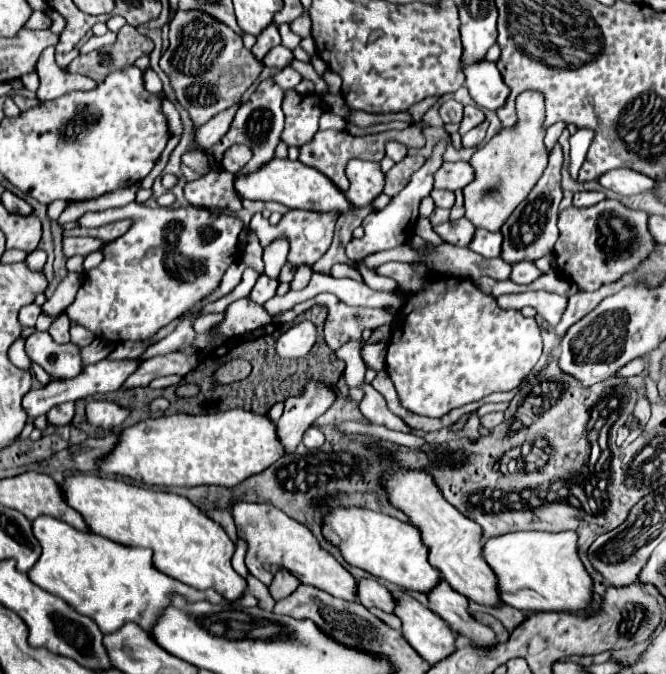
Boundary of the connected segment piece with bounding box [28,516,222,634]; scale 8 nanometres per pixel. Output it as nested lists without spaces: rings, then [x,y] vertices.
[[[38,516],[32,526],[34,536],[42,544],[42,556],[28,572],[30,580],[40,584],[46,592],[64,598],[76,612],[88,614],[104,634],[120,630],[126,622],[136,622],[144,630],[152,630],[156,616],[168,606],[168,596],[172,596],[172,592],[180,592],[180,596],[188,596],[188,600],[222,602],[220,594],[214,590],[198,592],[154,568],[148,548],[130,548],[92,532],[84,534],[50,516]]]

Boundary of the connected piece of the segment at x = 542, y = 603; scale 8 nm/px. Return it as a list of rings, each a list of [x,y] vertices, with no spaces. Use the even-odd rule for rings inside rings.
[[[510,532],[490,538],[482,554],[494,570],[500,596],[508,606],[528,612],[578,614],[592,604],[594,584],[578,556],[576,532]]]

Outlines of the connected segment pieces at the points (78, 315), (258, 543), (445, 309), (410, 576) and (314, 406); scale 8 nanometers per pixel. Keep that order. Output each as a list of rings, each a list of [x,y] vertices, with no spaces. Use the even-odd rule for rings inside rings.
[[[130,202],[122,208],[86,212],[80,226],[104,226],[114,220],[132,220],[132,228],[104,248],[104,260],[92,268],[76,300],[66,308],[72,322],[82,324],[102,340],[138,342],[154,336],[162,326],[182,316],[218,286],[236,256],[242,220],[228,214],[214,214],[208,208],[148,208]]]
[[[238,502],[232,508],[234,522],[238,526],[238,534],[248,542],[248,554],[246,554],[246,568],[268,587],[273,577],[268,577],[268,571],[273,576],[280,569],[292,572],[302,584],[316,586],[340,600],[358,602],[356,578],[340,564],[336,558],[326,552],[314,534],[300,522],[292,520],[272,504],[250,504],[250,502]]]
[[[412,264],[412,270],[416,274],[430,274],[432,282],[416,294],[406,294],[402,310],[392,320],[386,362],[400,404],[422,416],[438,418],[452,408],[478,402],[492,392],[518,388],[542,354],[542,338],[536,318],[526,318],[518,310],[498,308],[496,298],[484,294],[472,280],[456,276],[438,278],[426,268],[426,264]],[[494,330],[514,330],[516,342],[512,352],[504,354],[502,348],[482,348],[486,344],[490,346],[490,338],[486,340],[484,334],[494,336]]]
[[[336,508],[322,526],[324,536],[340,548],[350,566],[358,566],[368,574],[388,580],[400,588],[428,594],[440,584],[440,572],[428,562],[428,548],[422,542],[420,530],[410,522],[400,522],[392,516],[366,508]]]
[[[310,382],[304,390],[304,396],[288,398],[284,402],[284,414],[276,422],[276,432],[286,454],[296,450],[306,428],[310,428],[314,420],[334,404],[334,400],[336,396],[332,390],[322,384]]]

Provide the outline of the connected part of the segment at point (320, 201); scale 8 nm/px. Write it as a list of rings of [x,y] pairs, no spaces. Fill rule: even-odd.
[[[274,158],[274,160],[270,160],[270,164],[264,164],[258,172],[236,178],[234,186],[242,198],[272,200],[272,202],[280,202],[280,204],[284,204],[288,208],[296,208],[296,210],[338,212],[338,214],[346,214],[346,212],[354,210],[352,204],[348,204],[346,194],[340,192],[340,188],[336,188],[336,184],[332,184],[316,168],[308,168],[306,164],[300,164],[300,160],[292,162],[288,158],[286,160]]]

